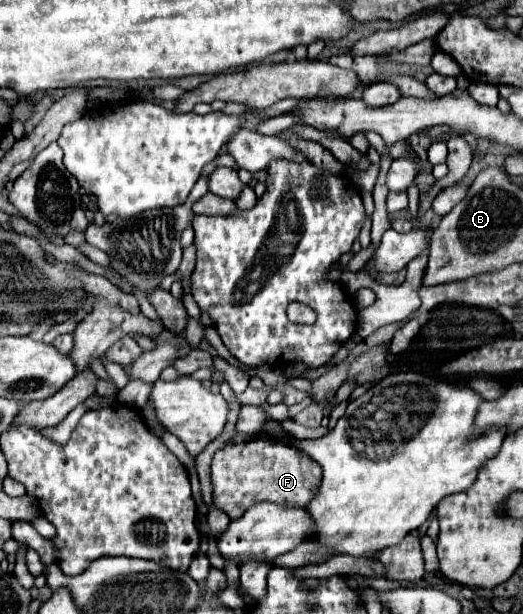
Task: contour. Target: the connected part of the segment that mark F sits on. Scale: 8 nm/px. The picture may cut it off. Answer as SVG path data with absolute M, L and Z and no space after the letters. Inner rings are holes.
M256 438L244 445L226 445L214 453L210 465L212 503L220 511L224 511L230 519L242 517L248 507L260 501L306 507L316 497L320 477L322 477L320 467L304 451L298 451L281 442ZM222 469L228 473L222 473Z

